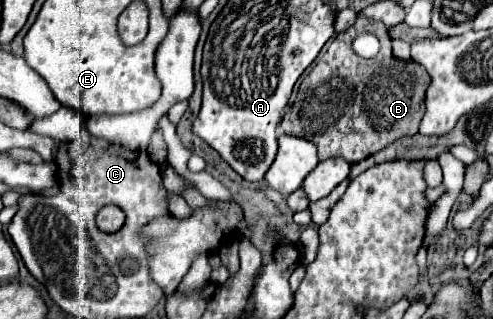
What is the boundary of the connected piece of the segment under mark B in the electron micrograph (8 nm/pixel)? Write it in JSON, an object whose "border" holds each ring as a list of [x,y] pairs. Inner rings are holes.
{"border":[[[359,17],[353,27],[335,37],[327,53],[303,79],[297,101],[281,121],[281,131],[317,143],[321,159],[341,155],[349,163],[359,163],[389,143],[419,131],[427,87],[429,75],[425,67],[393,57],[387,27],[379,21]],[[361,33],[373,33],[381,41],[377,57],[361,59],[353,53],[351,43]]]}

